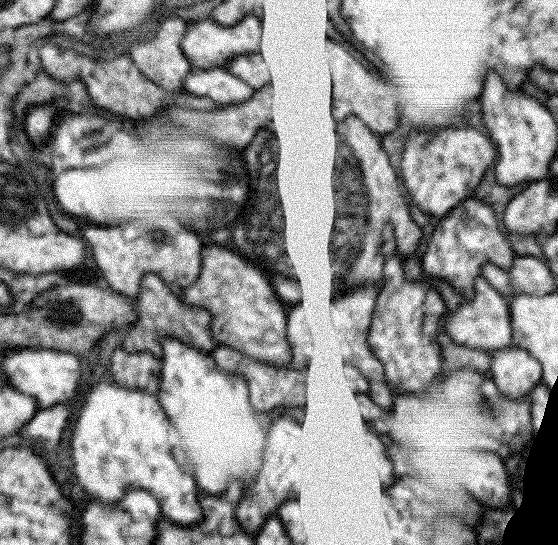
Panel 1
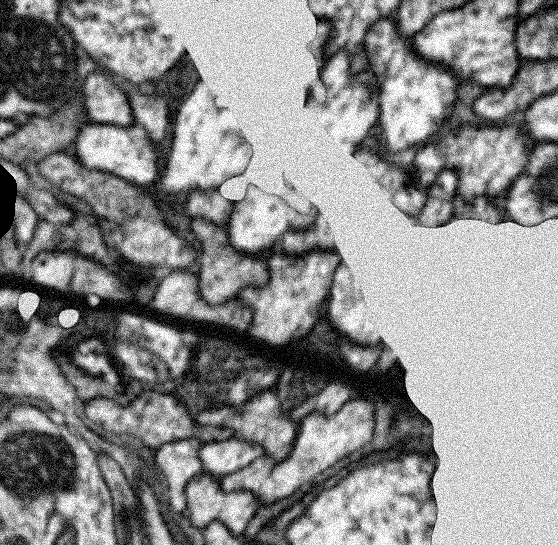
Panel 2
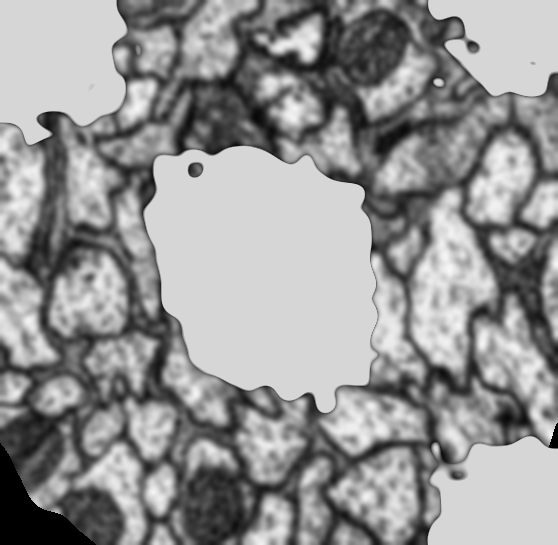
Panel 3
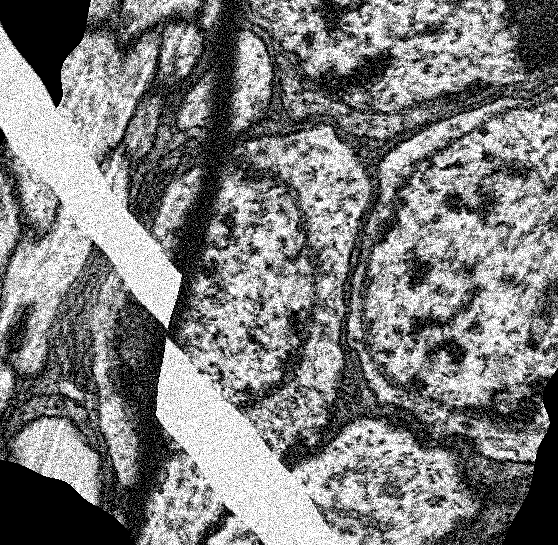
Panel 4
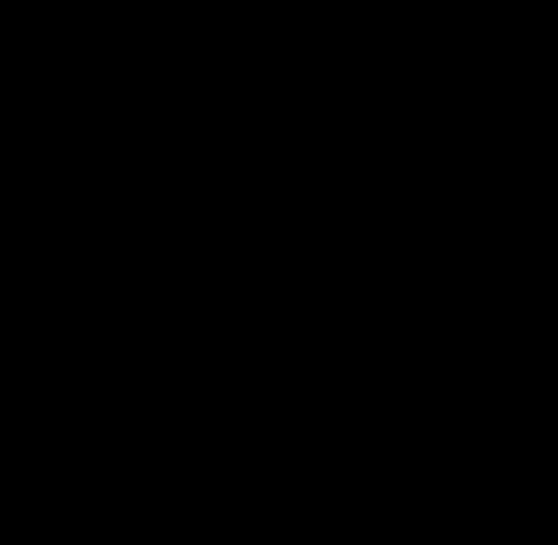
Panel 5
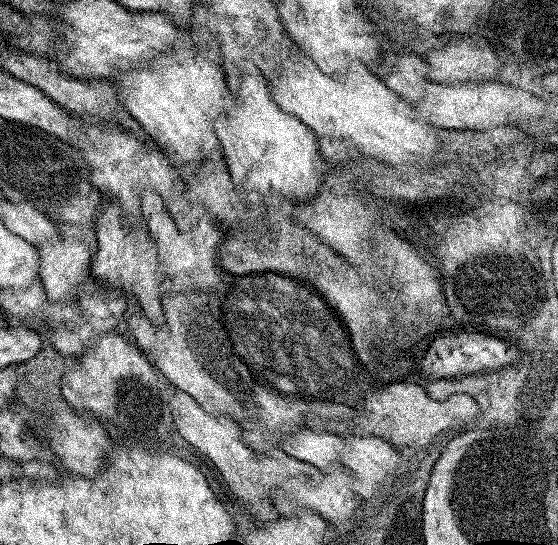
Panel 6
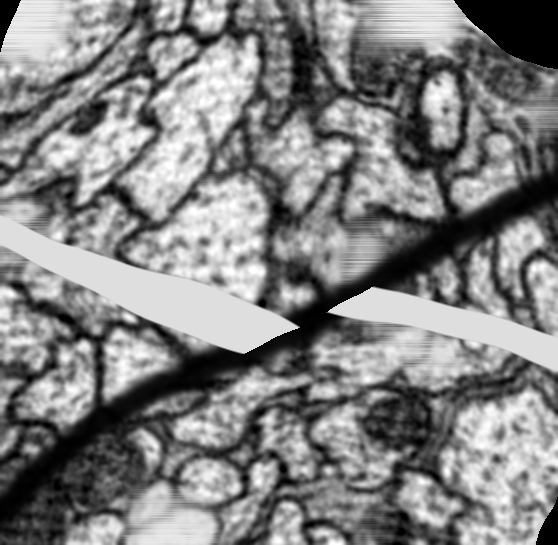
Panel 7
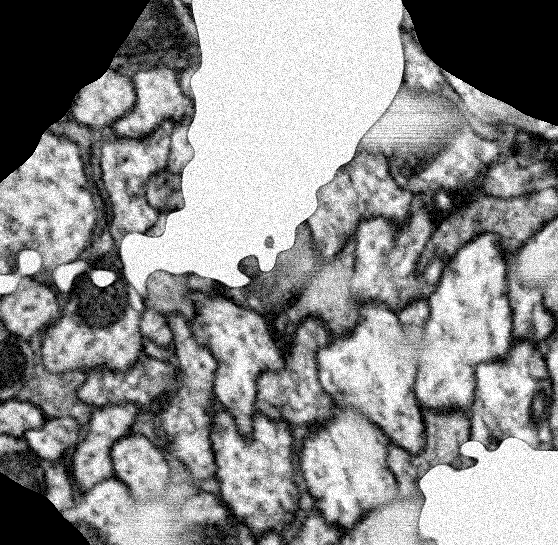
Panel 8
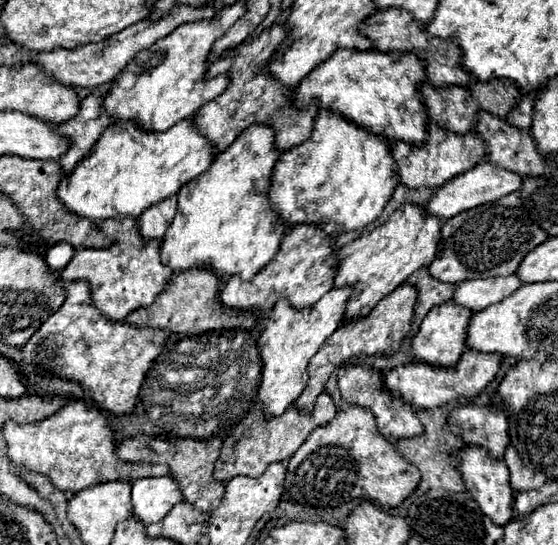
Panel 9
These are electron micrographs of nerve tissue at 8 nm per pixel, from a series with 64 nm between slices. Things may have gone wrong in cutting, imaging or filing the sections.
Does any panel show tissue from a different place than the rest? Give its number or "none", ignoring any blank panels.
4

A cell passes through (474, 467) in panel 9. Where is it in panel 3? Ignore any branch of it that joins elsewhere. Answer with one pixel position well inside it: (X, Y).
(8, 386)

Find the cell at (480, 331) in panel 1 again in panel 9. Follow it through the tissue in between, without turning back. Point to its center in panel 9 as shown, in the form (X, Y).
(442, 338)

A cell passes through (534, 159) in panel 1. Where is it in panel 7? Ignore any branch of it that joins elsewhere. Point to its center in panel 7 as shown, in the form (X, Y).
(425, 502)

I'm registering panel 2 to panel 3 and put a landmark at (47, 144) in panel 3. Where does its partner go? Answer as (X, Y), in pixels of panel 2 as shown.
(304, 503)

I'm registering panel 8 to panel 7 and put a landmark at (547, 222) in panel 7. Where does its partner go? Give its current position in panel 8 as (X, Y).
(153, 70)

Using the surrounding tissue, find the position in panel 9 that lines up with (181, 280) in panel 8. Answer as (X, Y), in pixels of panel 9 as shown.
(274, 418)

